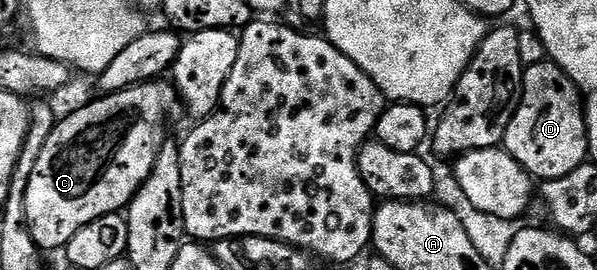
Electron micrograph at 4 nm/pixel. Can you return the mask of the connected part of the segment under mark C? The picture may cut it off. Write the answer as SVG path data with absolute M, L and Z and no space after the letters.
M166 79L145 81L142 85L99 98L99 101L80 106L75 113L55 124L48 143L44 143L44 151L40 151L40 159L36 159L36 171L32 171L32 179L28 179L26 225L39 250L61 250L70 242L72 235L80 231L80 227L109 213L121 214L129 206L138 188L148 179L162 149L167 136L166 113L180 105L178 90Z

